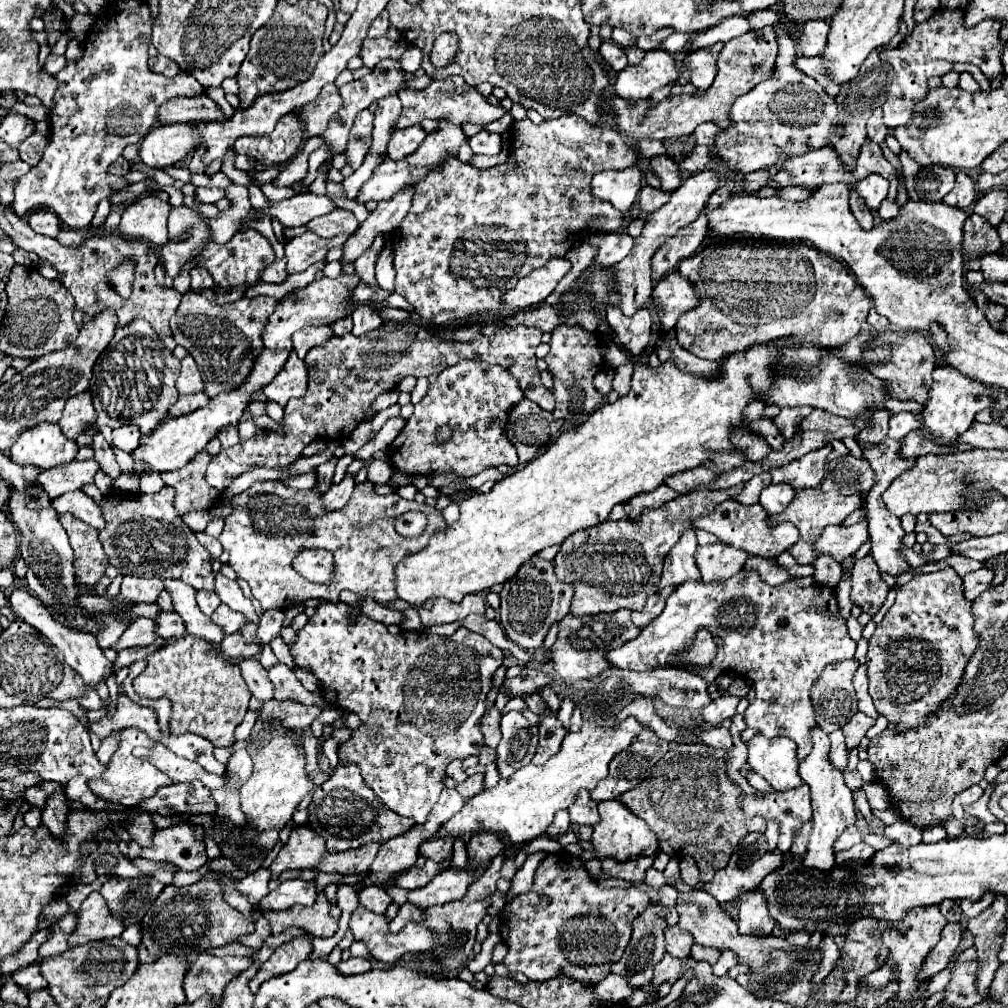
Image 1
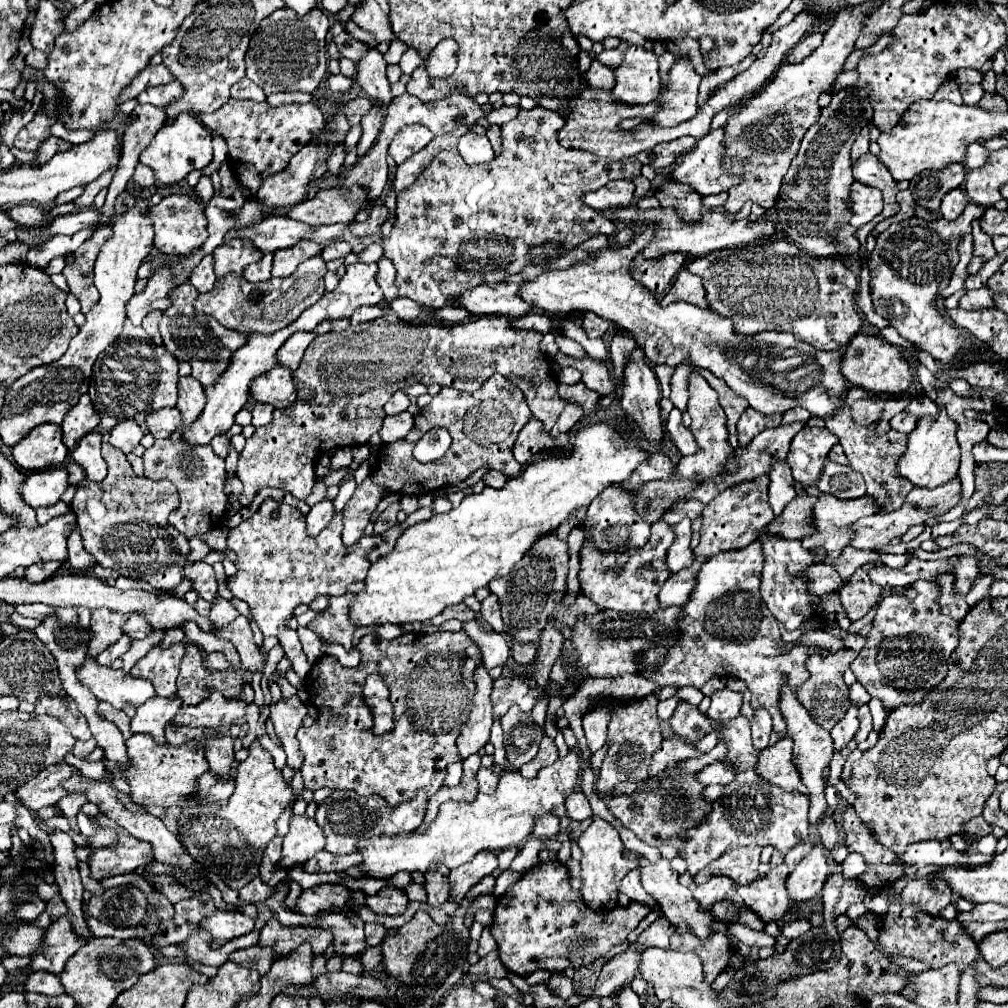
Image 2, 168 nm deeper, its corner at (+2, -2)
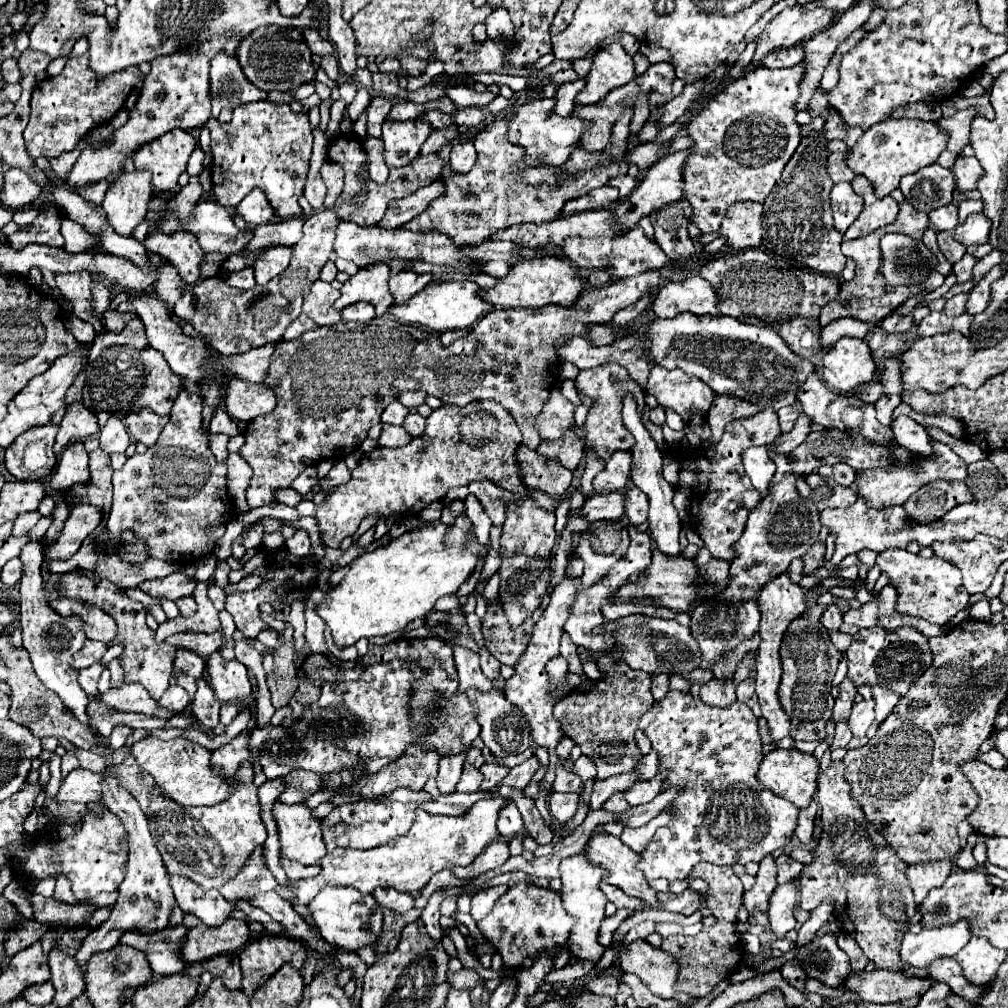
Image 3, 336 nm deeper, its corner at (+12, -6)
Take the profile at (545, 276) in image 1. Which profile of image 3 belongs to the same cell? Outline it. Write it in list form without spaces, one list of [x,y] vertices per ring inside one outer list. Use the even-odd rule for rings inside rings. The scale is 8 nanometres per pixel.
[[[447,280],[447,282],[427,284],[419,294],[409,298],[405,304],[393,304],[387,310],[387,314],[391,314],[393,318],[397,318],[403,324],[413,324],[413,326],[417,324],[417,326],[425,326],[431,332],[445,332],[445,330],[469,328],[491,310],[493,310],[491,304],[487,304],[487,300],[481,300],[479,286],[475,282],[471,282],[471,280],[463,280],[463,282]]]

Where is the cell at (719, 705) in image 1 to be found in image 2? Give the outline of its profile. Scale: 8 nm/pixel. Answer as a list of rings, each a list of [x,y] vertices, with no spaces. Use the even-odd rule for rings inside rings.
[[[729,688],[715,690],[711,694],[711,706],[707,710],[707,716],[713,720],[731,720],[741,710],[741,692],[733,692]]]

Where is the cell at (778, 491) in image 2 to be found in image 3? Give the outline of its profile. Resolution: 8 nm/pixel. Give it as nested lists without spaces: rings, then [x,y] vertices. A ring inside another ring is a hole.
[[[765,446],[747,448],[743,452],[743,464],[745,464],[745,474],[751,478],[753,486],[759,490],[761,496],[767,496],[771,476],[775,474],[775,462],[771,460],[767,448]]]

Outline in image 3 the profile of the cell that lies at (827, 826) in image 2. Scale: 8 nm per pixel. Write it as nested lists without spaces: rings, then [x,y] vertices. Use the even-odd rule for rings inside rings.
[[[811,802],[807,808],[801,808],[799,812],[799,824],[797,824],[797,838],[801,840],[801,844],[805,844],[807,848],[815,848],[817,840],[813,838],[813,830],[815,830],[815,814],[817,814],[817,804]]]

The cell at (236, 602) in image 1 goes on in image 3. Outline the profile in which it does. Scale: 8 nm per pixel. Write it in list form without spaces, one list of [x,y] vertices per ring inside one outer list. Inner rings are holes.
[[[173,572],[171,576],[165,578],[155,578],[155,580],[145,580],[139,588],[151,596],[165,596],[169,600],[179,600],[183,596],[193,596],[197,580],[183,574],[183,572]]]

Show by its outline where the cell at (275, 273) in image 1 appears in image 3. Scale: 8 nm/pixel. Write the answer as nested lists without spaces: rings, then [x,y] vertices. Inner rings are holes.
[[[247,266],[247,268],[243,268],[243,270],[239,270],[239,272],[233,272],[231,276],[227,276],[227,284],[235,286],[235,288],[251,288],[251,286],[257,284],[253,276],[255,276],[253,268]]]

